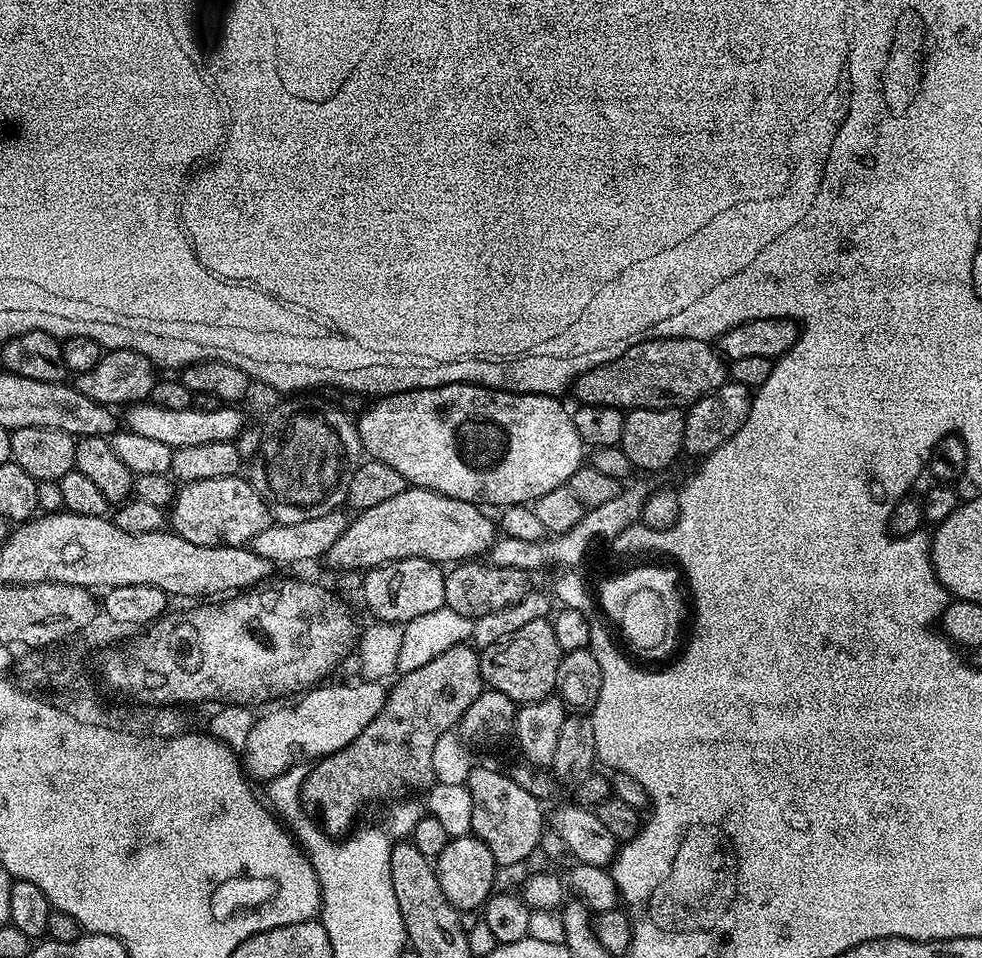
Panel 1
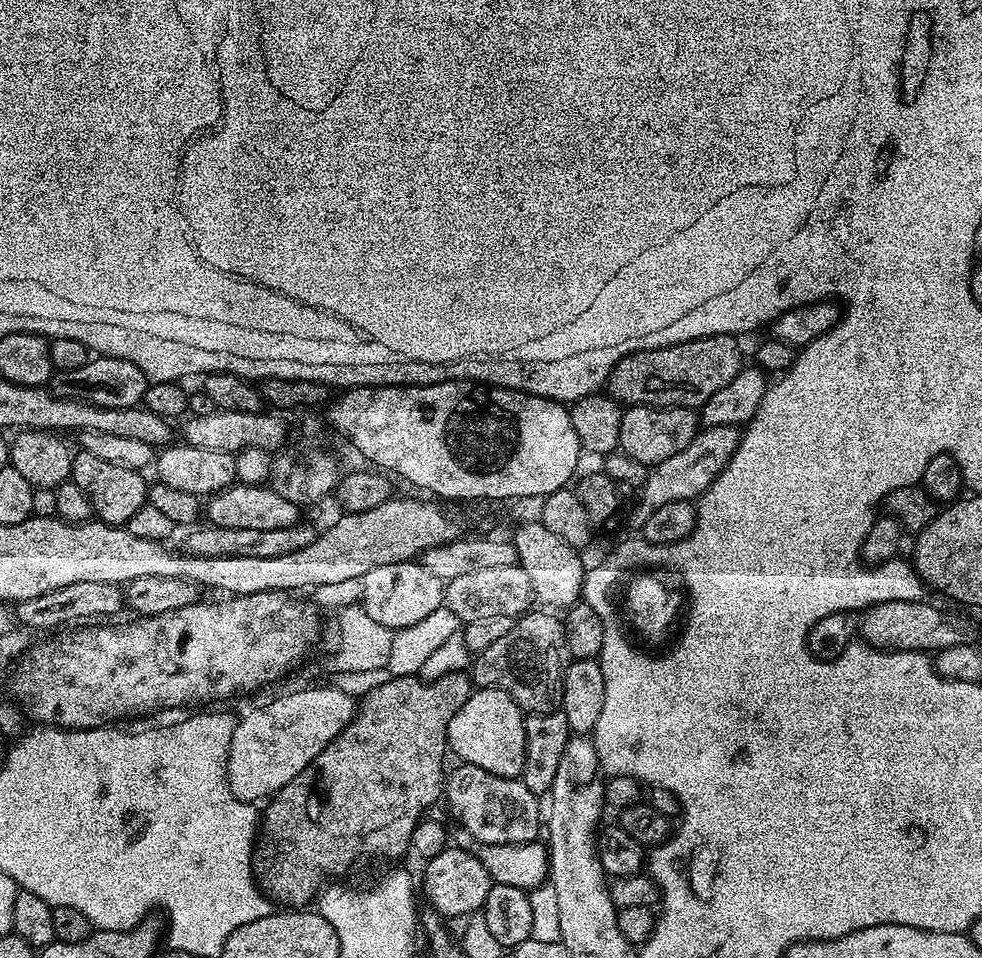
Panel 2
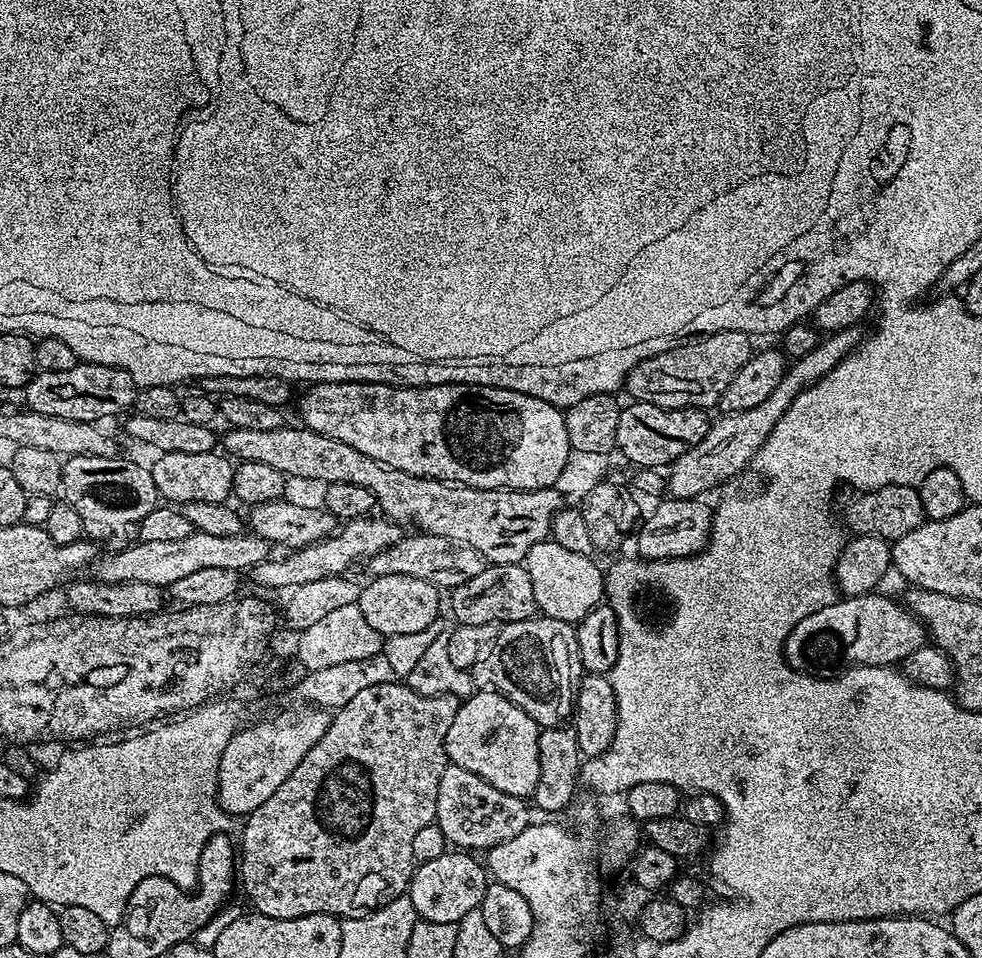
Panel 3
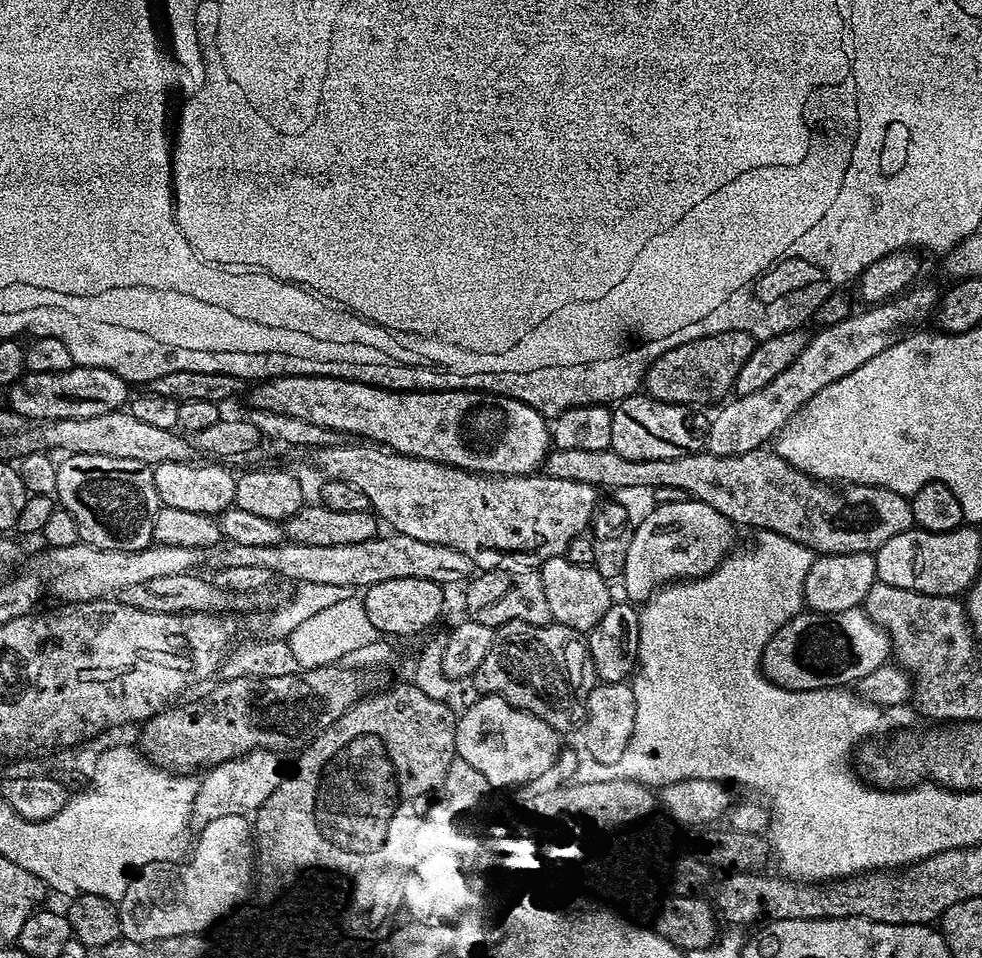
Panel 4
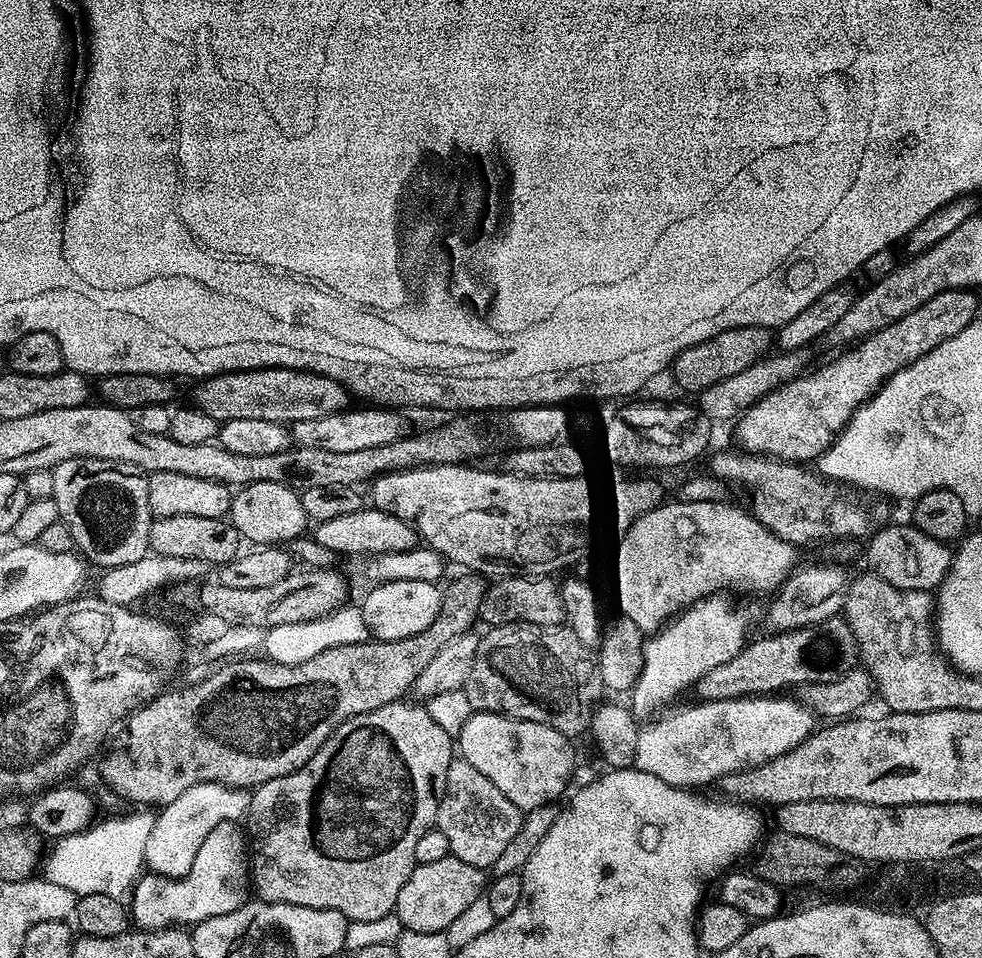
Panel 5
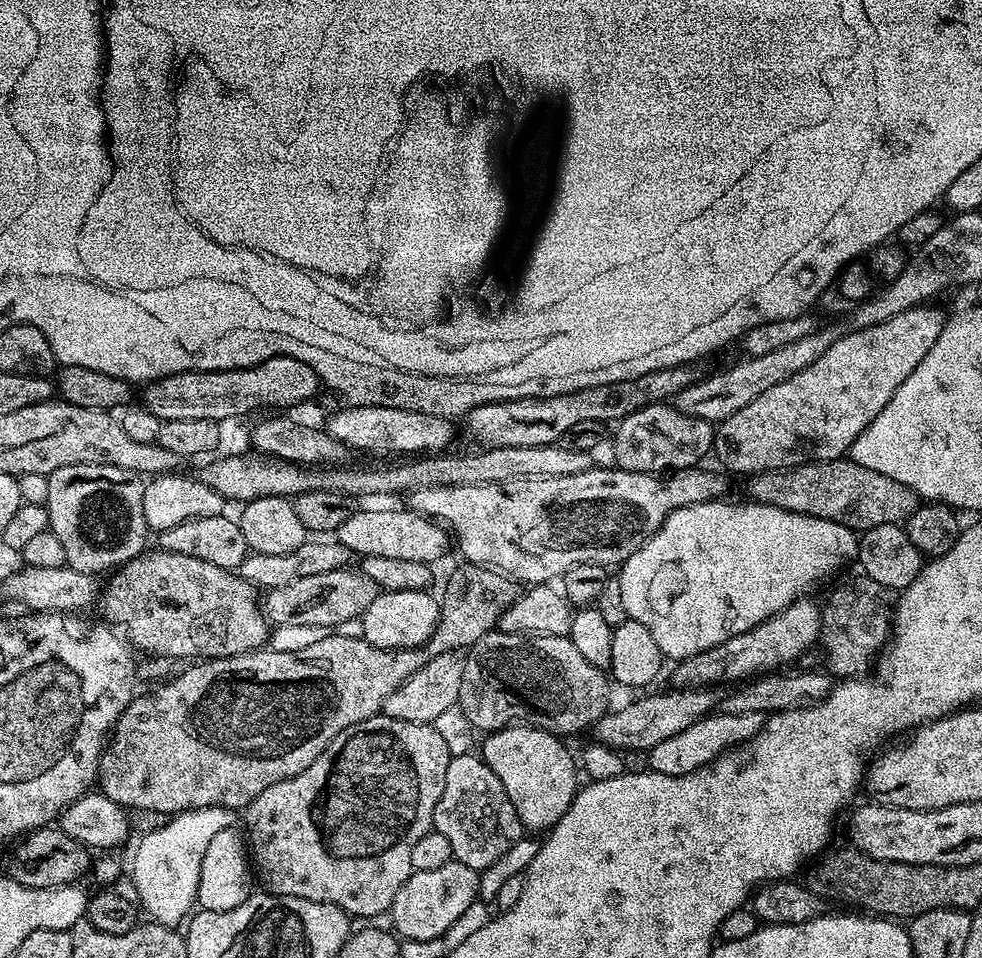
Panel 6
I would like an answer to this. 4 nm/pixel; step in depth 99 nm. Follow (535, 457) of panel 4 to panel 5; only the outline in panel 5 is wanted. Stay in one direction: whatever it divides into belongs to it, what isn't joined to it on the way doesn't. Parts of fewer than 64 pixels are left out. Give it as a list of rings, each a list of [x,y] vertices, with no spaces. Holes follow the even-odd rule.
[[[292,368],[276,372],[248,372],[234,374],[220,372],[199,381],[195,407],[201,408],[210,418],[218,421],[234,418],[259,418],[291,426],[306,418],[326,418],[326,414],[345,411],[349,407],[350,392],[334,378],[326,378],[307,368]]]

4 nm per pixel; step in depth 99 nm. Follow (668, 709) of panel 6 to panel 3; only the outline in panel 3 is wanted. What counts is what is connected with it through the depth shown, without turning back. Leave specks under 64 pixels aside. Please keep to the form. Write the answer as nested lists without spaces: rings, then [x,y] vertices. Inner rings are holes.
[[[879,591],[864,593],[861,596],[845,596],[837,598],[830,606],[822,606],[822,610],[814,610],[814,614],[806,614],[798,626],[790,630],[784,640],[784,660],[804,676],[813,676],[816,680],[834,678],[847,668],[862,666],[900,666],[914,650],[925,647],[926,629],[915,614],[898,599],[879,596]]]

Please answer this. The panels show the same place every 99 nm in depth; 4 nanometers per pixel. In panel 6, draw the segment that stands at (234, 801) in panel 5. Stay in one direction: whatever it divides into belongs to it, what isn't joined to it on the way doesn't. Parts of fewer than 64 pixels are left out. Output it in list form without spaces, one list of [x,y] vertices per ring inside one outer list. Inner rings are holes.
[[[190,808],[165,820],[168,821],[161,828],[141,838],[132,856],[132,884],[136,887],[135,899],[139,907],[143,911],[145,908],[155,923],[176,926],[180,919],[183,921],[193,911],[197,903],[196,891],[202,862],[206,858],[206,846],[210,846],[218,830],[233,827],[238,816],[230,808]]]

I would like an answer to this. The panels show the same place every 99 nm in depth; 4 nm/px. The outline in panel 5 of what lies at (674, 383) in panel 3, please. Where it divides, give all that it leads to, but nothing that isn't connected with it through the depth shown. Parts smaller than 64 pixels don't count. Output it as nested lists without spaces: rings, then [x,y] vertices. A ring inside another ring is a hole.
[[[742,326],[722,330],[714,334],[706,342],[698,342],[686,350],[682,350],[670,365],[670,373],[684,388],[689,388],[693,394],[706,391],[710,386],[722,382],[726,378],[734,378],[734,374],[742,374],[746,366],[763,360],[769,355],[768,348],[774,344],[774,332],[771,328],[762,326]]]

